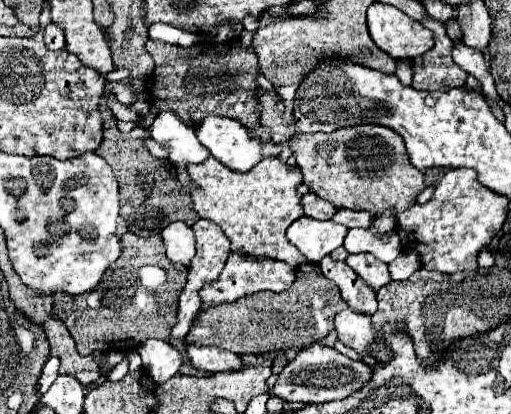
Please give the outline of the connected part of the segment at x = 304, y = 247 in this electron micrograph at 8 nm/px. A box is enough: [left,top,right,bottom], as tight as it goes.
[287,217,345,263]

